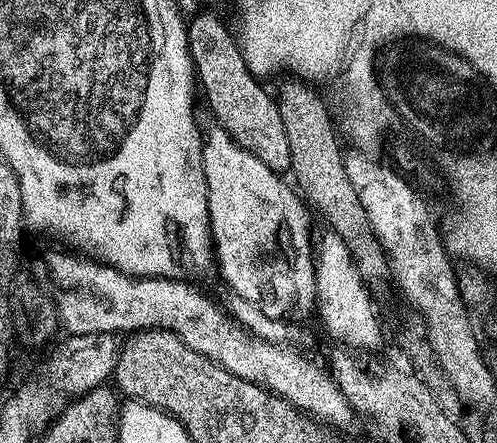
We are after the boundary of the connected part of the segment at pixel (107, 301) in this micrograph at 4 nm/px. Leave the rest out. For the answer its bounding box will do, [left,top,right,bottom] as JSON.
[32,250,355,426]

